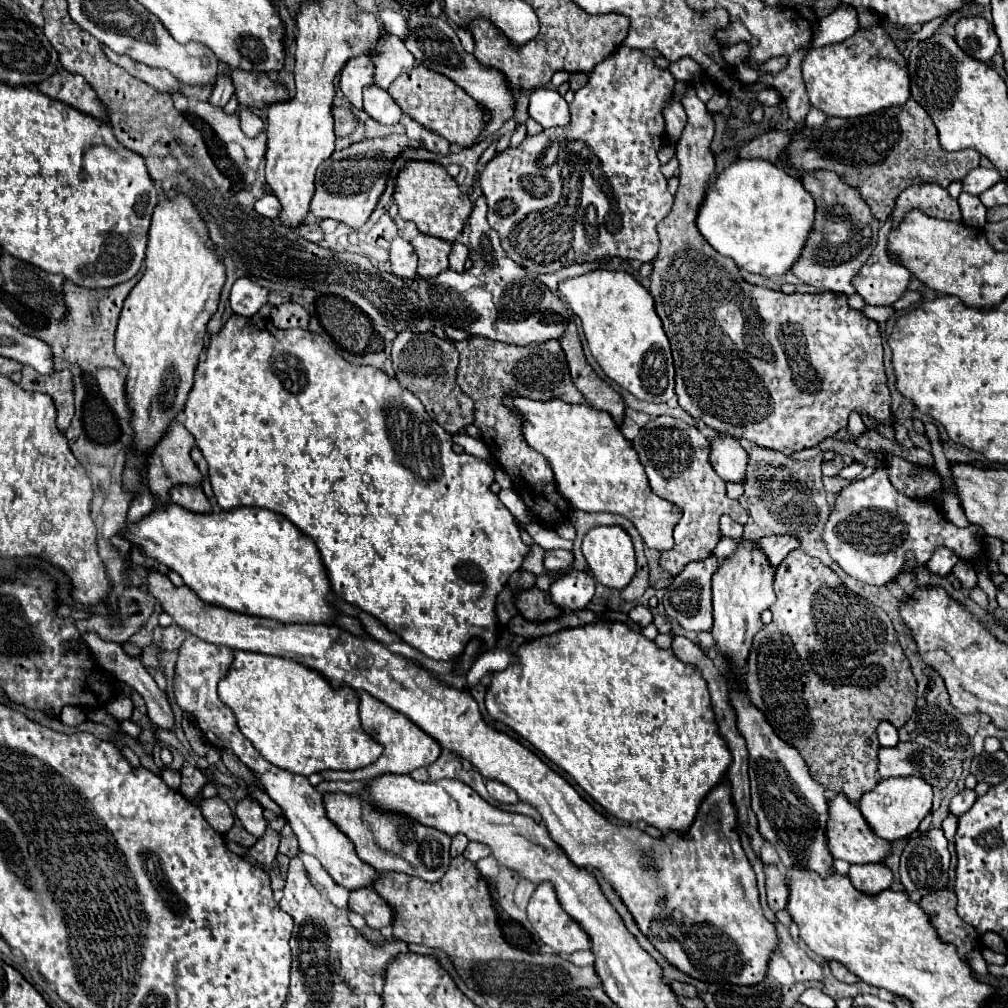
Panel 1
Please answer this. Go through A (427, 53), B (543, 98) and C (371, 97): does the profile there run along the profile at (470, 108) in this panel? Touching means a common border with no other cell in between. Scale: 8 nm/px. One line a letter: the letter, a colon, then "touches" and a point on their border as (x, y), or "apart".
A: touches (455, 84)
B: apart
C: touches (394, 100)

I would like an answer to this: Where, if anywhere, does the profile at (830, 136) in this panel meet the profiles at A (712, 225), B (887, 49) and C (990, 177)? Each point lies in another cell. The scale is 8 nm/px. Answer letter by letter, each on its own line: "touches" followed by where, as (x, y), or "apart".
A: touches (789, 173)
B: touches (870, 112)
C: touches (968, 172)

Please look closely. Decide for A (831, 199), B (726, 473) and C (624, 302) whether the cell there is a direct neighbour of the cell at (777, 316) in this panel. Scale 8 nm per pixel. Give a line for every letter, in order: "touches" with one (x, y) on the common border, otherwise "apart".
A: touches (834, 292)
B: touches (730, 435)
C: touches (667, 339)

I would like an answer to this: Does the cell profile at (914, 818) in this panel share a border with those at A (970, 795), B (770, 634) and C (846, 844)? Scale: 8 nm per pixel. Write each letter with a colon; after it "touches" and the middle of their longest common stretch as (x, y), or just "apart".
A: apart
B: touches (869, 790)
C: touches (869, 825)

